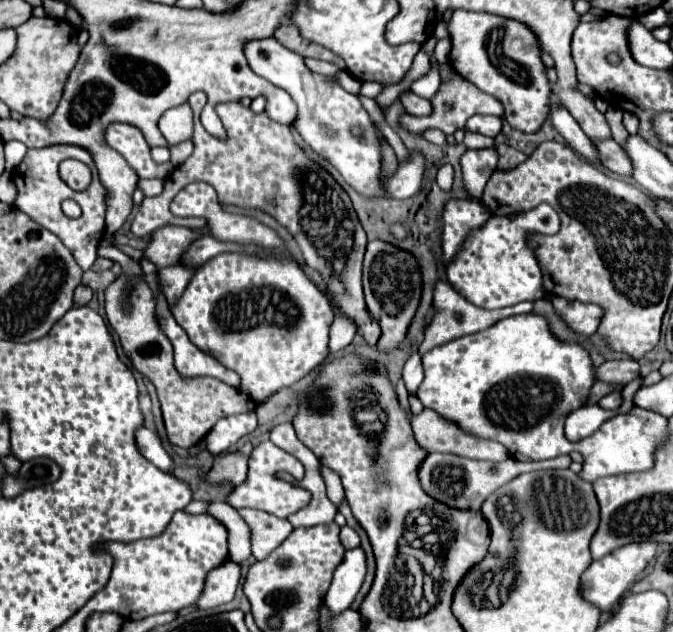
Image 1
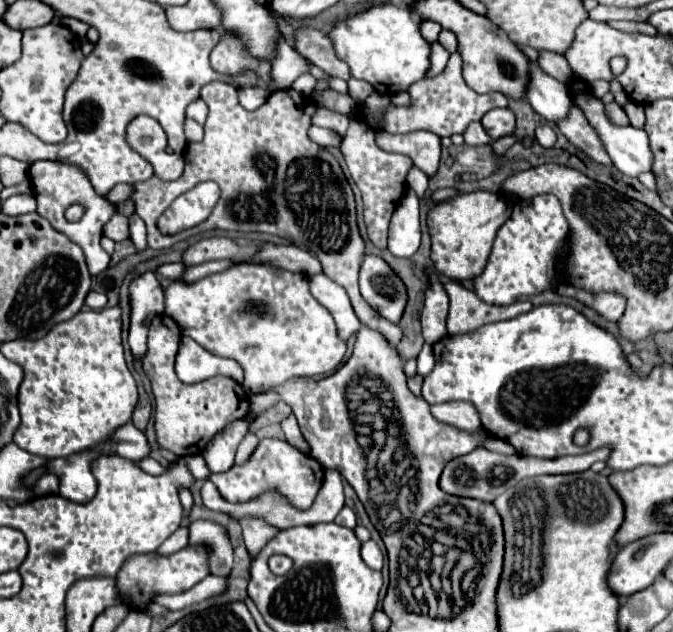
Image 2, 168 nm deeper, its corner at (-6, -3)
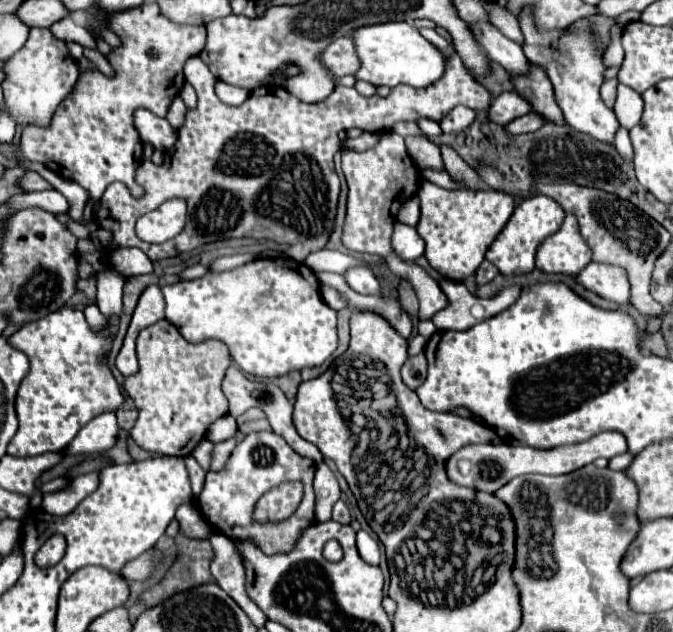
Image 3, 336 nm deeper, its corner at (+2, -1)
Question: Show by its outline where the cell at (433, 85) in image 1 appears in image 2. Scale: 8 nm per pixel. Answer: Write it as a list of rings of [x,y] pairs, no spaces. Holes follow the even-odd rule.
[[[434,42],[432,44],[432,66],[430,66],[430,72],[426,76],[436,76],[438,72],[442,72],[446,68],[446,62],[450,58],[450,52],[440,44],[440,42]]]

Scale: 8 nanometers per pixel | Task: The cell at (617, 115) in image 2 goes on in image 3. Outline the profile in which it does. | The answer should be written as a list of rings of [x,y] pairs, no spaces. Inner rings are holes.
[[[610,78],[610,80],[606,80],[606,82],[602,84],[602,88],[600,88],[600,96],[602,96],[602,100],[604,100],[604,104],[606,104],[608,108],[614,106],[616,86],[618,86],[618,80],[616,80],[616,78]]]

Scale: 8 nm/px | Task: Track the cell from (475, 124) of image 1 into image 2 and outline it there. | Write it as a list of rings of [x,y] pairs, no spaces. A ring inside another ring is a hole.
[[[494,108],[482,118],[482,126],[492,140],[512,134],[516,128],[516,116],[510,108]]]

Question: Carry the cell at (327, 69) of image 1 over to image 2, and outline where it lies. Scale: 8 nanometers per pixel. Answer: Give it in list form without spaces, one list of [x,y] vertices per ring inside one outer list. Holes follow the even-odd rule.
[[[278,36],[272,58],[272,78],[276,80],[276,86],[272,90],[290,88],[292,82],[306,72],[308,72],[308,60],[300,56],[282,36]]]

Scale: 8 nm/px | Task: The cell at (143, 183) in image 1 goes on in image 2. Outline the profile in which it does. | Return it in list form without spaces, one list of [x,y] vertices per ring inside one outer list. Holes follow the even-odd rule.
[[[116,184],[108,194],[106,194],[106,200],[110,200],[110,202],[124,202],[126,198],[128,198],[128,194],[130,194],[130,184]]]

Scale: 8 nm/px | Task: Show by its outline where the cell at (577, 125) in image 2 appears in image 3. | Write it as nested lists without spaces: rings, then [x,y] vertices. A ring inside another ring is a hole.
[[[532,66],[530,76],[516,76],[512,78],[518,94],[530,102],[532,112],[540,114],[548,122],[556,126],[566,126],[566,120],[562,118],[562,110],[554,98],[554,88],[550,86],[550,80],[546,78],[544,70],[538,66]]]

